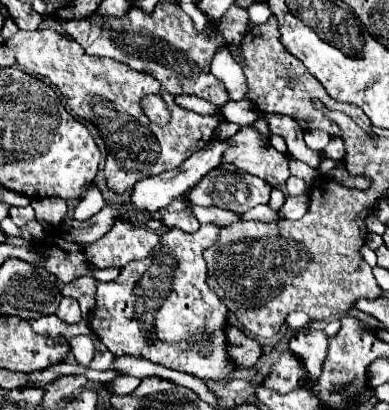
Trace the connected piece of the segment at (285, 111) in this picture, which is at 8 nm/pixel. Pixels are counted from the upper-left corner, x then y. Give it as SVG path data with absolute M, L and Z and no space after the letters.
M270 17L266 23L254 25L254 27L250 27L246 31L246 35L242 39L242 57L244 57L244 67L242 69L244 69L244 75L248 79L248 87L250 87L248 99L256 105L256 109L260 113L282 113L282 115L288 115L302 129L324 125L326 131L336 135L338 133L336 123L326 119L324 113L314 107L314 101L320 101L330 111L346 113L348 117L352 117L356 121L358 127L362 127L366 133L372 135L372 131L370 131L372 123L370 123L370 119L364 115L364 111L358 105L338 103L338 101L330 99L330 95L320 87L318 79L306 71L304 63L300 59L294 59L294 55L290 55L286 51L286 47L282 47L280 35L278 35L278 21L274 17Z

